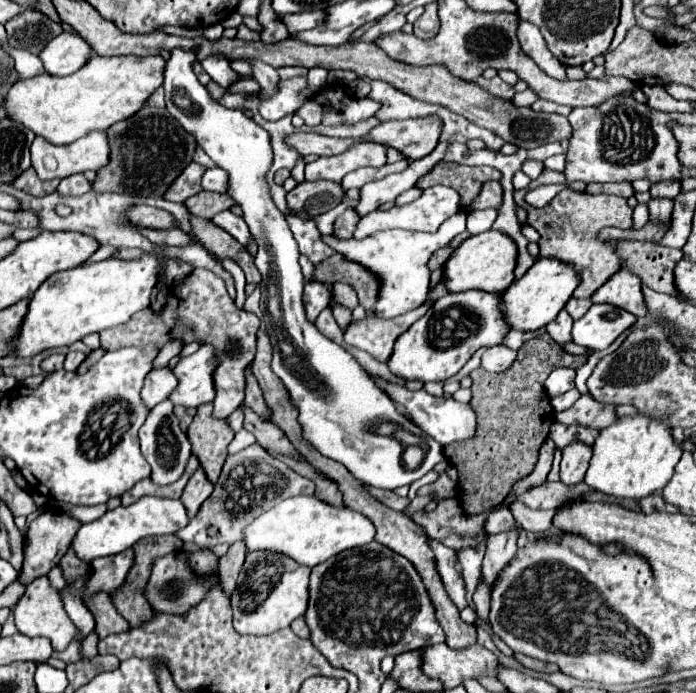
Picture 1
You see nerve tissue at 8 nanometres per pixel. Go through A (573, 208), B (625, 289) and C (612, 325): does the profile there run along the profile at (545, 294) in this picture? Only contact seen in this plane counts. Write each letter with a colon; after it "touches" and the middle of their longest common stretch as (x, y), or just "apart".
A: touches (569, 264)
B: apart
C: apart

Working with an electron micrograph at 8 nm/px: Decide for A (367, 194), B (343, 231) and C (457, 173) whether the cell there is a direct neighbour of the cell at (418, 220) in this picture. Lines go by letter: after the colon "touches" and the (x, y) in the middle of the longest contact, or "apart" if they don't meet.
A: touches (368, 212)
B: touches (356, 226)
C: touches (448, 187)

